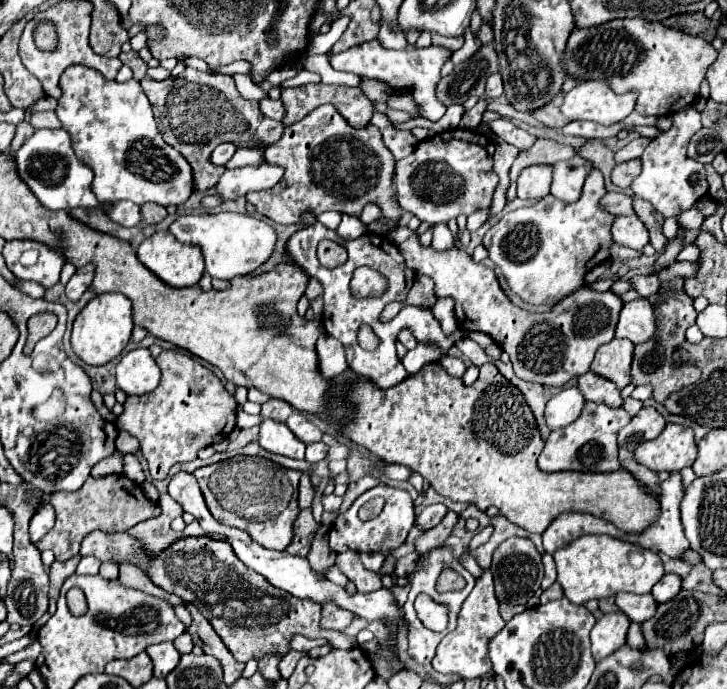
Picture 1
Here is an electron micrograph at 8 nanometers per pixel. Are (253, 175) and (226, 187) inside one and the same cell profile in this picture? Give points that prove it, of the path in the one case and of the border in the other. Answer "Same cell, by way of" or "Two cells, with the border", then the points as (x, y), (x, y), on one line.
Same cell, by way of (239, 180)

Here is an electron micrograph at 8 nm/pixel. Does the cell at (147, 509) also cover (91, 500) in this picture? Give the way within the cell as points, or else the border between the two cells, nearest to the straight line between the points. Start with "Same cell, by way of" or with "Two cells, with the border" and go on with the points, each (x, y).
Same cell, by way of (119, 505)

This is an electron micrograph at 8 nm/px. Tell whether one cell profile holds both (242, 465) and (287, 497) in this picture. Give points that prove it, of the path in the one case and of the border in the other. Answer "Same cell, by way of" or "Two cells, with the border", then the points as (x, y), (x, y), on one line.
Same cell, by way of (265, 480)

